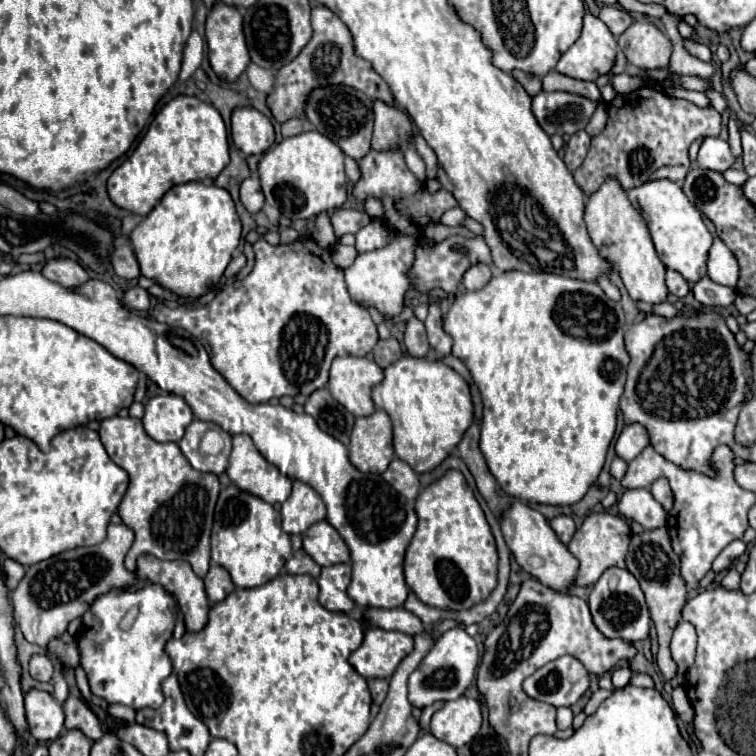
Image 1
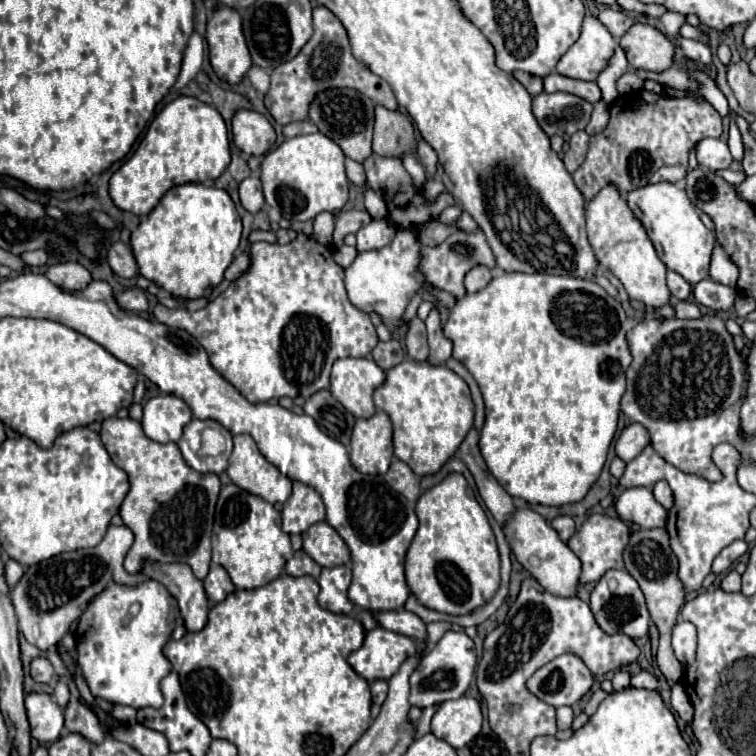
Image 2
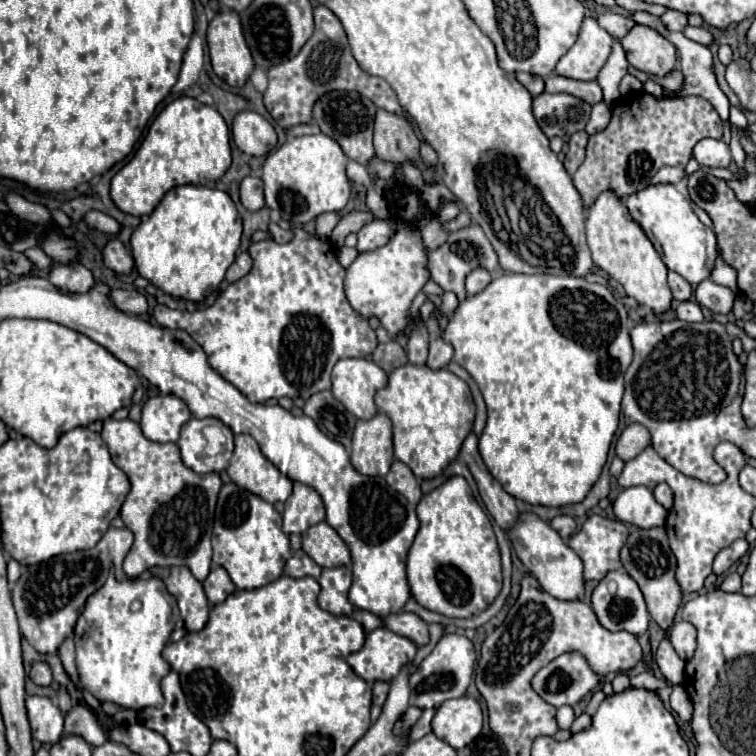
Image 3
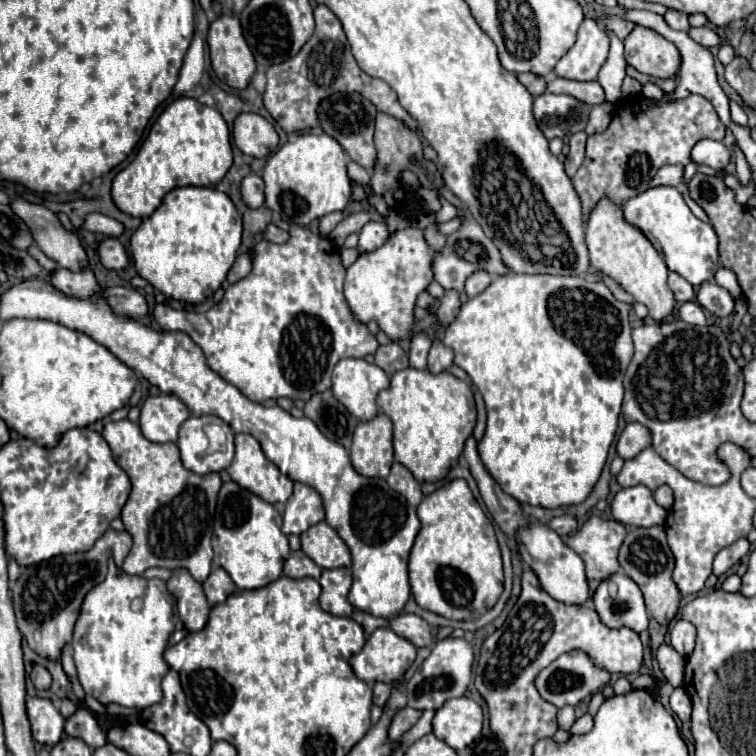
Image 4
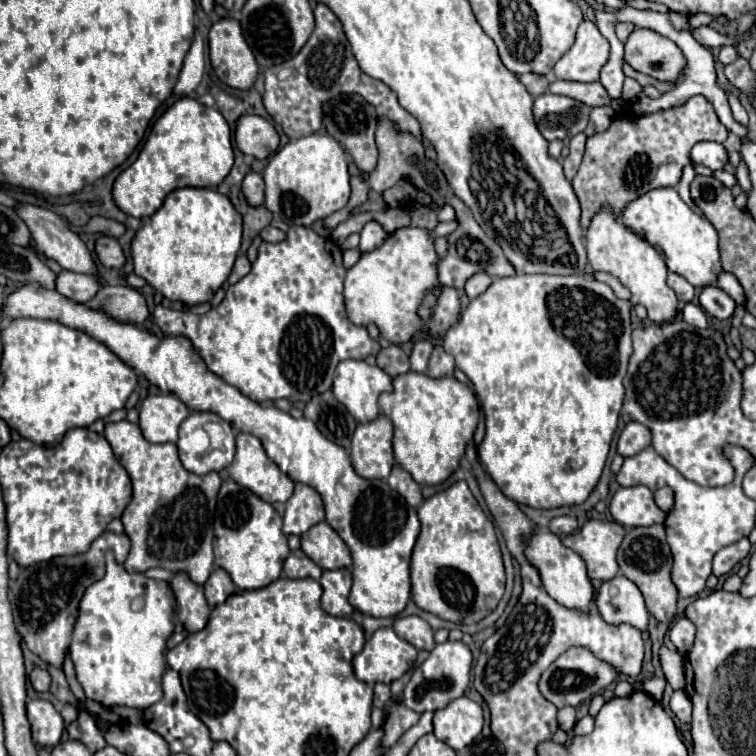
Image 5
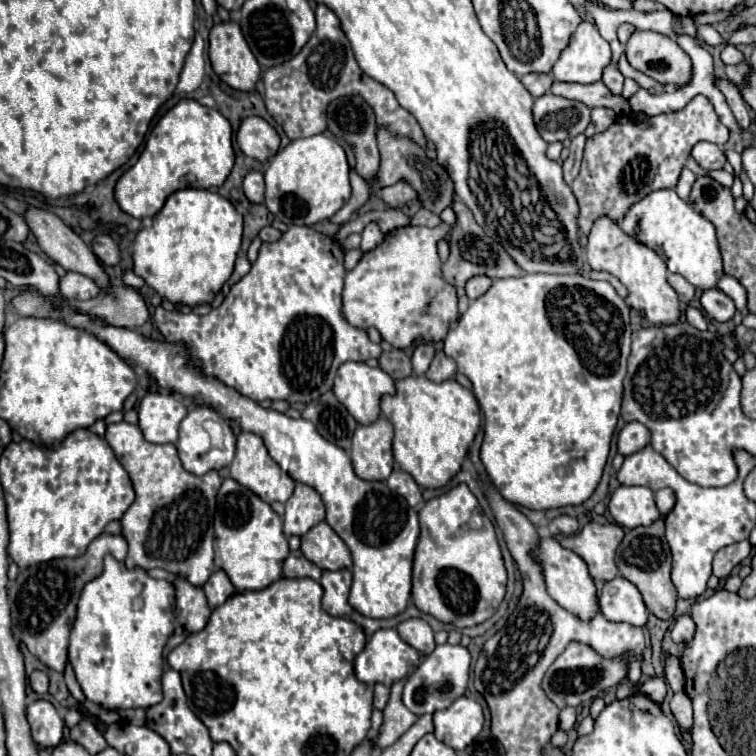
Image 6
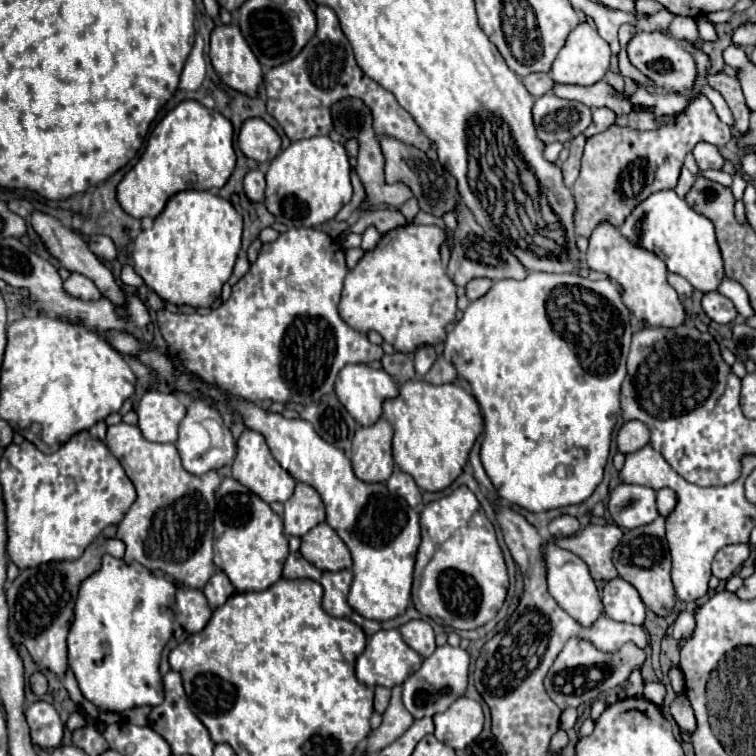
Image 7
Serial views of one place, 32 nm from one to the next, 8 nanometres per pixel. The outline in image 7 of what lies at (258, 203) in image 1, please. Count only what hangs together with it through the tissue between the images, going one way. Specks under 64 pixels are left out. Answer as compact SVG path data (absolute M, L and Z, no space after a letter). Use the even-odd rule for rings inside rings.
M250 170L244 178L244 192L252 202L262 202L264 200L264 188L266 188L266 180L264 180L264 172L262 170Z

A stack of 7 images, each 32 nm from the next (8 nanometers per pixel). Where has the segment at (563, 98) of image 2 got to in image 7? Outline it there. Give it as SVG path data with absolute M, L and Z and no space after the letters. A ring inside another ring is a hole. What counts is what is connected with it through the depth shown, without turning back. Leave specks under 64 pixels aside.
M552 92L536 98L532 114L536 134L544 144L568 142L582 134L592 122L588 106L558 98Z

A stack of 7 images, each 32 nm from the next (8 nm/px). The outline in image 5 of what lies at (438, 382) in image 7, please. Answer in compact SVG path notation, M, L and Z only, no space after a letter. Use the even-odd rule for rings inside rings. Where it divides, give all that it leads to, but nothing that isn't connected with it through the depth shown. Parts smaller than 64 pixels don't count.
M436 346L434 352L432 352L432 358L430 358L426 374L430 378L442 378L442 376L450 376L454 372L454 368L456 368L456 364L454 364L452 356L448 356L442 346Z

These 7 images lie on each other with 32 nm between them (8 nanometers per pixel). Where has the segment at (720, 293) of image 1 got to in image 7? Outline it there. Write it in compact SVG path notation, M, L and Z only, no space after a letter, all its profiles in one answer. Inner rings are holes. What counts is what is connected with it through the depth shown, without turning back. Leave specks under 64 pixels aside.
M720 292L704 294L702 308L704 308L706 316L718 324L730 324L738 316L734 304L726 296L722 296Z

